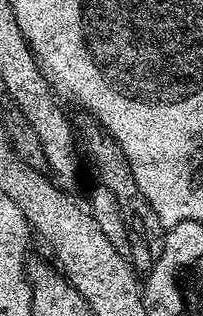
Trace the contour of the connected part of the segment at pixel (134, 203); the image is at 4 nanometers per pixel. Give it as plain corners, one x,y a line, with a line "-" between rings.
88,122
89,124
79,125
78,136
82,141
82,152
85,157
92,159
92,164
96,167
96,180
102,186
106,186
106,190
111,190
114,198
118,198
118,206
120,212
124,215
125,224
129,225
128,229
128,251
127,255
130,257
132,267
136,269
137,273
146,274
158,262
158,258
164,249
164,238
166,235
165,226
158,218
156,211
150,206
150,201
146,198
146,194
142,194
142,190
138,190
138,182
134,182
132,171
128,165
126,154
122,154
122,150
116,144
115,140
108,135
105,129
101,128
95,122

